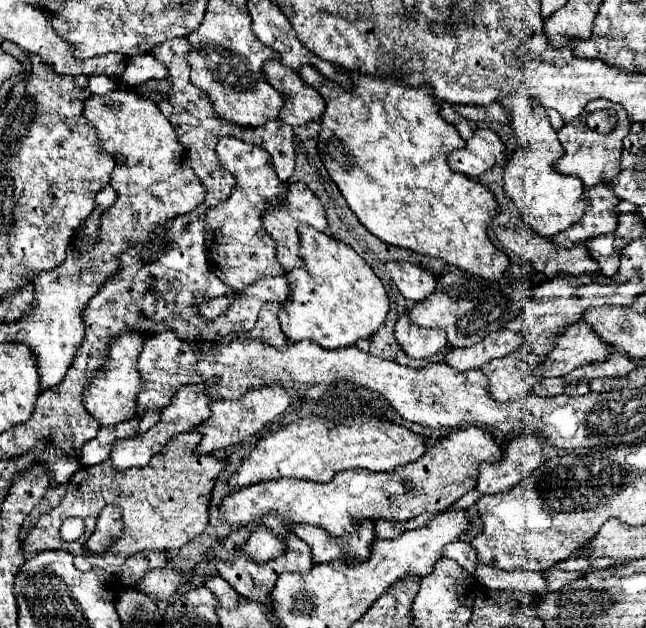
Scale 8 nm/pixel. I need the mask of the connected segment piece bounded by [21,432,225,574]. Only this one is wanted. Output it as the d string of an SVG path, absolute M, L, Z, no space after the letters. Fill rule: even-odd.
M185 432L173 436L161 454L153 456L153 460L143 468L131 468L123 472L115 472L109 462L101 462L97 466L81 468L75 472L67 484L67 494L59 502L59 506L41 514L39 522L29 530L27 538L21 542L25 554L37 554L41 550L67 550L73 554L75 566L79 570L89 568L105 568L111 574L121 570L121 564L135 552L143 550L173 550L181 548L195 536L199 536L207 526L207 504L211 498L211 490L217 474L225 468L225 460L219 460L211 454L195 454L193 448L201 436L197 432ZM117 506L121 510L123 534L117 542L111 542L101 554L85 552L85 540L93 534L97 516L101 508ZM69 516L79 516L85 522L85 534L77 542L61 542L59 526L61 520Z

